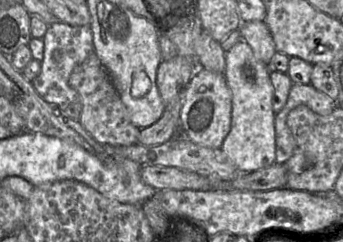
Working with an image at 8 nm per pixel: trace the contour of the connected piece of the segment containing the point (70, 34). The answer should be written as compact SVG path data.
M57 20L48 26L43 43L44 56L41 60L41 71L31 83L46 102L56 106L63 115L79 120L82 111L80 96L70 87L68 80L73 69L94 51L91 26L72 26Z

